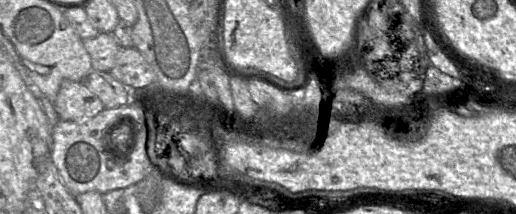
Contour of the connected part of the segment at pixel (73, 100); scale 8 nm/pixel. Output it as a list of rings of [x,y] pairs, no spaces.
[[[64,80],[53,106],[62,121],[83,122],[104,108],[102,101],[90,91],[84,82]]]

